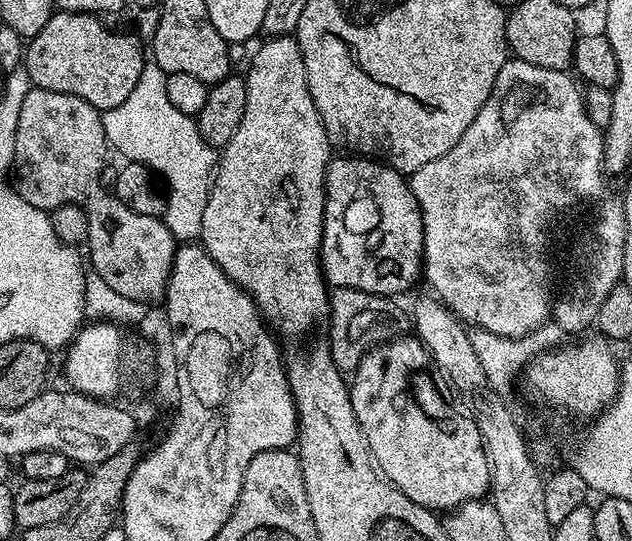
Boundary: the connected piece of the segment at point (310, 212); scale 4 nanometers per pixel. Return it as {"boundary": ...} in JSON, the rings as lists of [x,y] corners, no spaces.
{"boundary":[[[288,35],[272,36],[263,41],[250,60],[250,69],[244,72],[248,90],[248,103],[244,106],[244,119],[240,122],[236,134],[232,134],[232,142],[228,142],[226,147],[221,149],[216,160],[214,184],[210,187],[208,194],[208,206],[204,206],[200,244],[205,255],[209,256],[212,263],[218,268],[219,273],[225,279],[227,276],[232,283],[239,284],[254,299],[253,307],[260,313],[261,319],[265,320],[279,337],[282,335],[286,340],[298,340],[313,330],[318,315],[321,312],[323,315],[328,308],[328,281],[322,274],[322,227],[324,226],[324,206],[326,205],[326,168],[332,159],[332,153],[330,153],[332,145],[324,130],[324,122],[316,110],[316,102],[312,102],[312,94],[308,90],[304,58],[300,54],[297,39],[293,35]]]}

